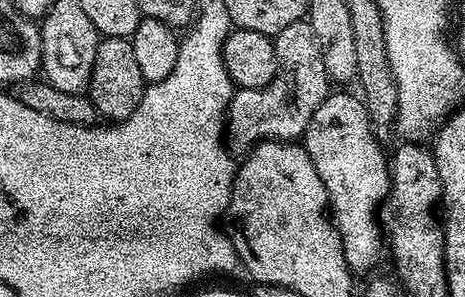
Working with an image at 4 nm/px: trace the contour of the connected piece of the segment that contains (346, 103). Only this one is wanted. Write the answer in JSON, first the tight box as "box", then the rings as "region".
{"box":[301,90,391,274],"region":[[[347,90],[335,91],[327,95],[321,106],[317,106],[317,114],[309,118],[301,143],[309,158],[313,158],[321,182],[325,182],[329,215],[341,234],[345,262],[352,273],[360,274],[378,262],[379,247],[385,244],[379,209],[391,189],[391,170],[388,153],[371,129],[366,103],[358,95],[350,96]]]}

